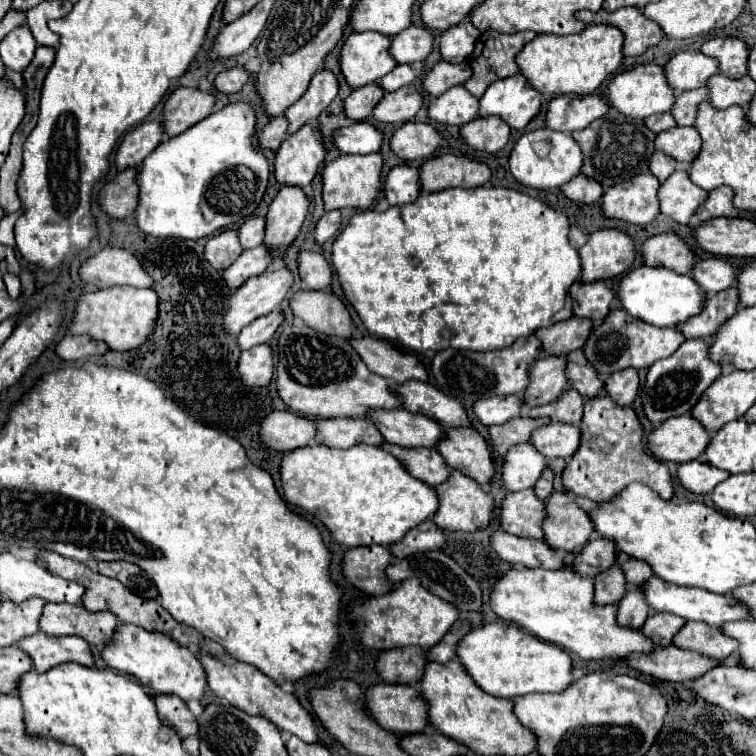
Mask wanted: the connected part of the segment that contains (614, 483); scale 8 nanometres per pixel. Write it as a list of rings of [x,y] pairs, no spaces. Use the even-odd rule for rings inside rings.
[[[595,396],[585,400],[581,418],[581,444],[561,474],[563,486],[577,496],[593,502],[611,500],[631,482],[643,482],[661,498],[673,496],[671,474],[663,462],[655,460],[643,446],[643,430],[631,406],[617,406],[609,396]]]

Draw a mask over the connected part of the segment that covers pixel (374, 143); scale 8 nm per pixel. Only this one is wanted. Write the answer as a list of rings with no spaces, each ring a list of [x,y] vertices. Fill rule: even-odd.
[[[355,122],[335,130],[333,144],[341,154],[371,154],[379,152],[381,138],[383,134],[375,126],[367,122]]]

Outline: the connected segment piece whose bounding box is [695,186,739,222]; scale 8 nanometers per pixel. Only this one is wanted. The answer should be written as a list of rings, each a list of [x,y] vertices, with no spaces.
[[[719,186],[715,190],[709,192],[705,204],[701,208],[697,208],[695,216],[705,222],[705,220],[711,220],[711,218],[717,218],[717,216],[725,216],[725,218],[733,218],[737,216],[739,212],[735,210],[733,212],[733,204],[731,204],[731,198],[733,198],[733,192],[729,186]]]

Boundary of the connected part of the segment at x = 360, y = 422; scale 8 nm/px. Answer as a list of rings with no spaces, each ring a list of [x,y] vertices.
[[[329,418],[315,420],[317,424],[317,442],[335,448],[351,448],[355,444],[379,446],[383,436],[379,430],[365,418]]]

